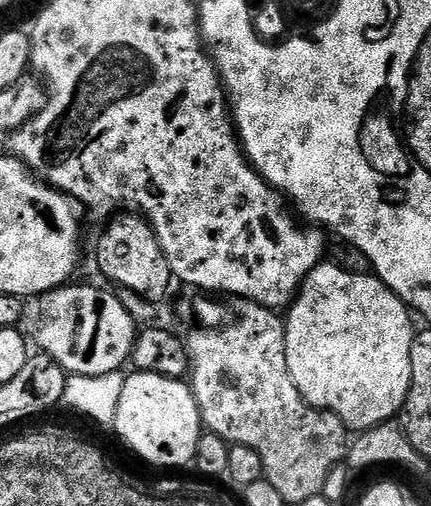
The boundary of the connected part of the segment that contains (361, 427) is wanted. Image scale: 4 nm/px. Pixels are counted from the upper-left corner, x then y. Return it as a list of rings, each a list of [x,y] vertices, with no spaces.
[[[324,261],[314,267],[306,277],[299,288],[296,299],[288,308],[285,317],[284,327],[286,329],[285,337],[285,355],[286,365],[289,367],[290,377],[294,384],[297,385],[298,392],[301,393],[302,399],[313,408],[319,411],[329,411],[334,415],[341,417],[348,430],[355,433],[362,433],[371,430],[374,427],[382,426],[391,419],[395,418],[402,412],[404,401],[407,400],[409,385],[412,384],[412,365],[410,358],[412,357],[412,341],[415,336],[415,328],[411,325],[411,311],[406,303],[401,302],[396,294],[393,293],[387,286],[373,273],[353,273],[347,271],[330,261]]]

